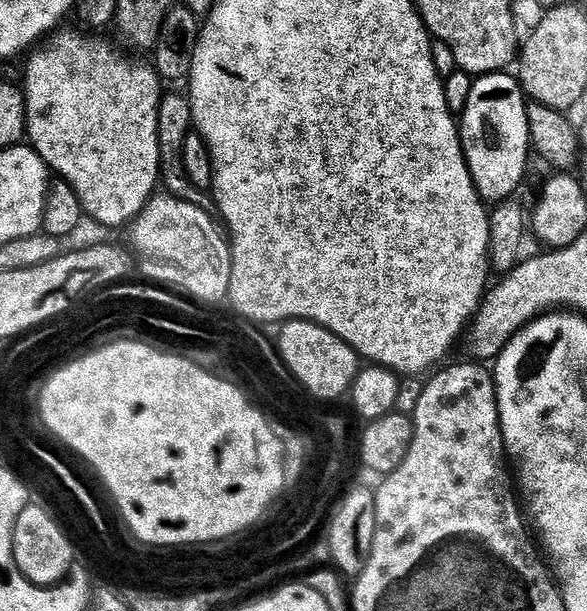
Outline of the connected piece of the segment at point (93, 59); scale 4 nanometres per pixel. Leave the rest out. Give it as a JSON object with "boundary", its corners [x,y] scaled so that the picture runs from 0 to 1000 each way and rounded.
{"boundary":[[[95,52],[87,57],[73,72],[63,74],[46,90],[48,110],[41,115],[41,191],[44,195],[44,226],[55,244],[63,245],[72,255],[75,267],[82,270],[90,286],[101,288],[107,296],[116,298],[126,308],[133,327],[143,337],[143,349],[148,355],[170,362],[174,368],[189,373],[199,370],[216,372],[242,347],[242,340],[267,316],[273,298],[273,237],[269,236],[269,177],[276,159],[276,129],[257,106],[230,108],[216,101],[204,88],[196,88],[184,75],[162,69],[164,62],[145,59],[141,54],[102,56]]]}

